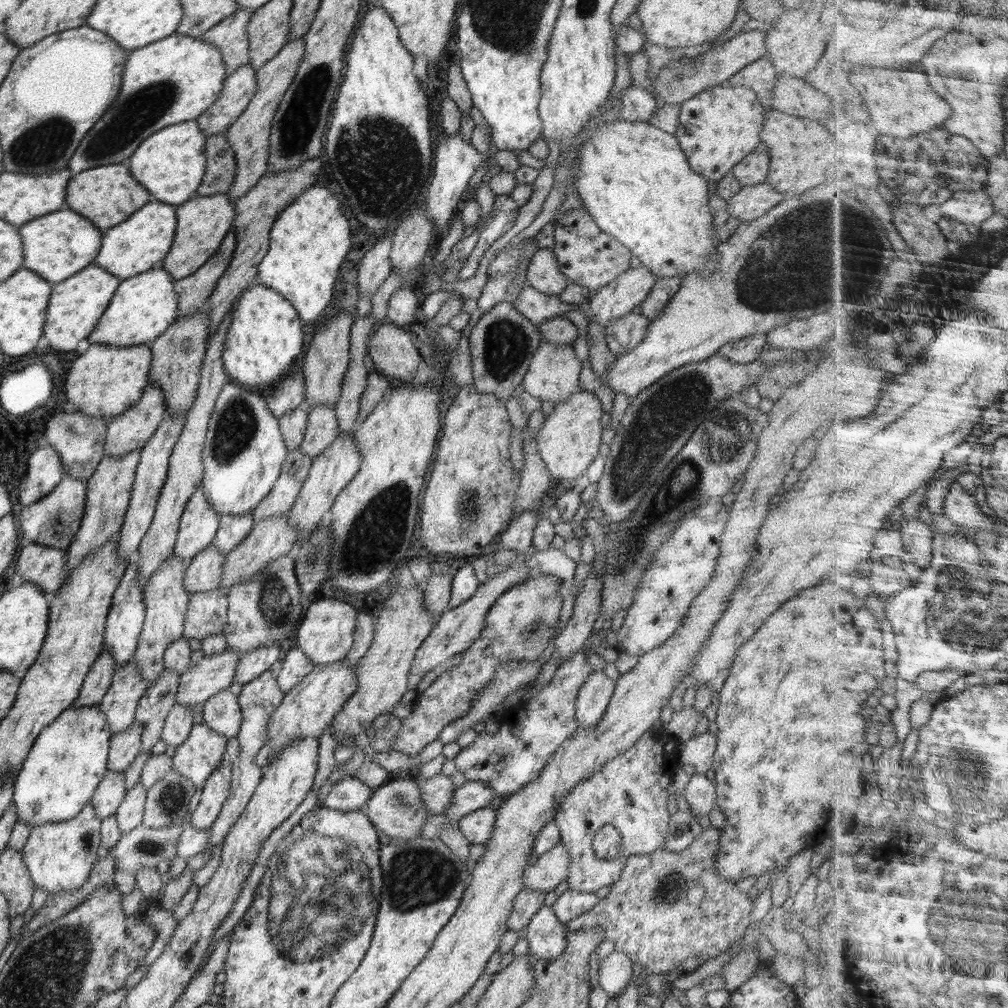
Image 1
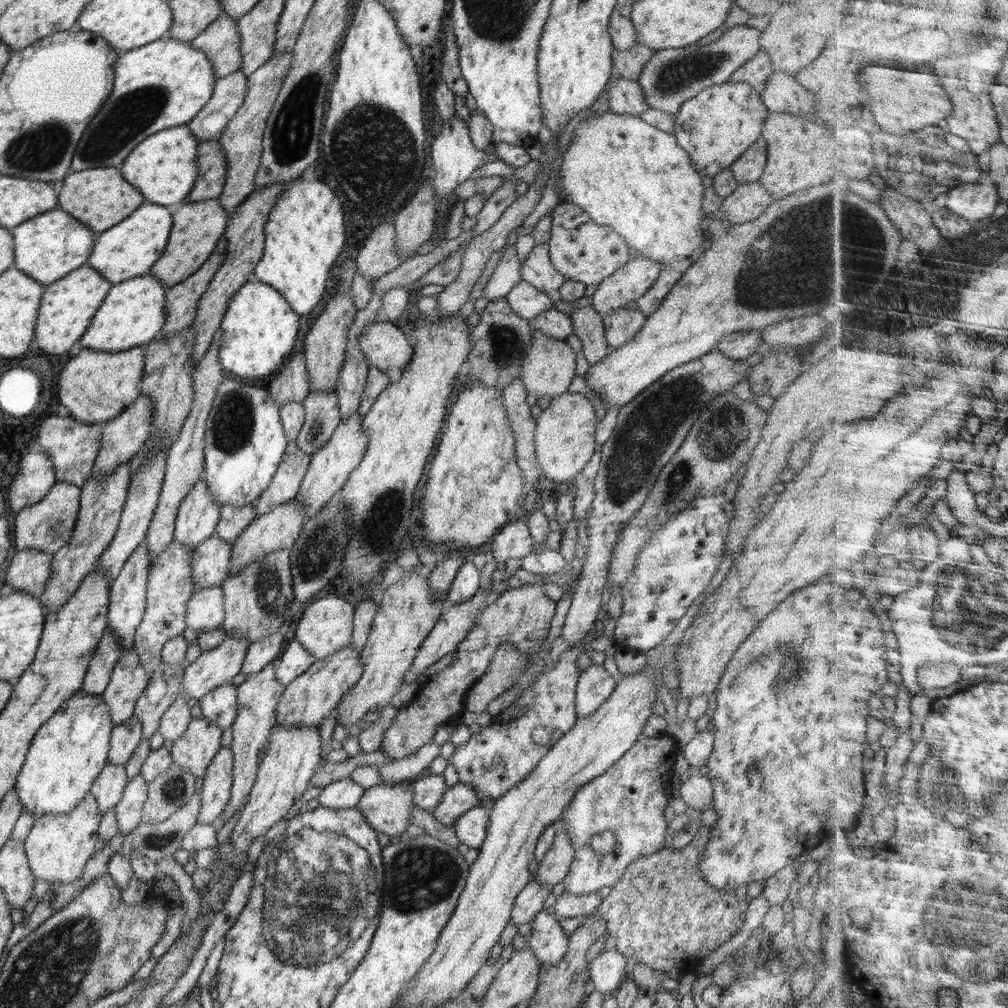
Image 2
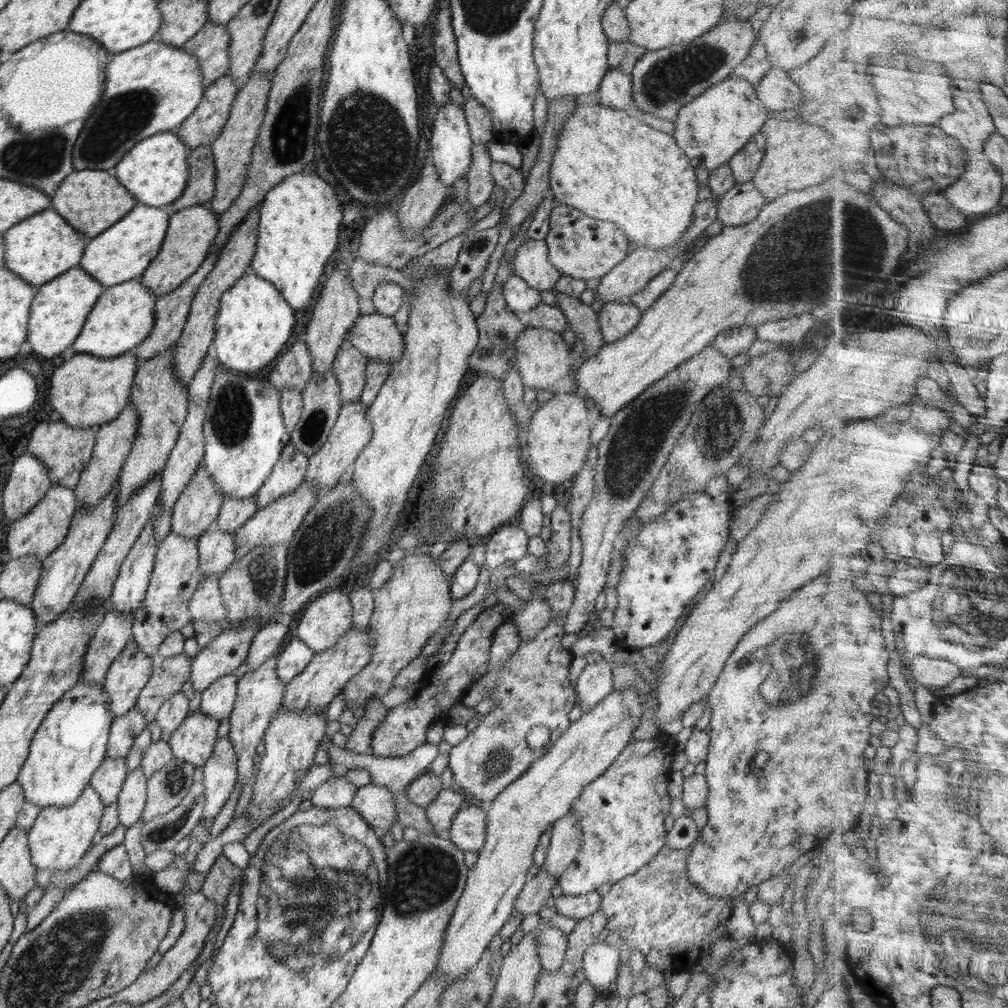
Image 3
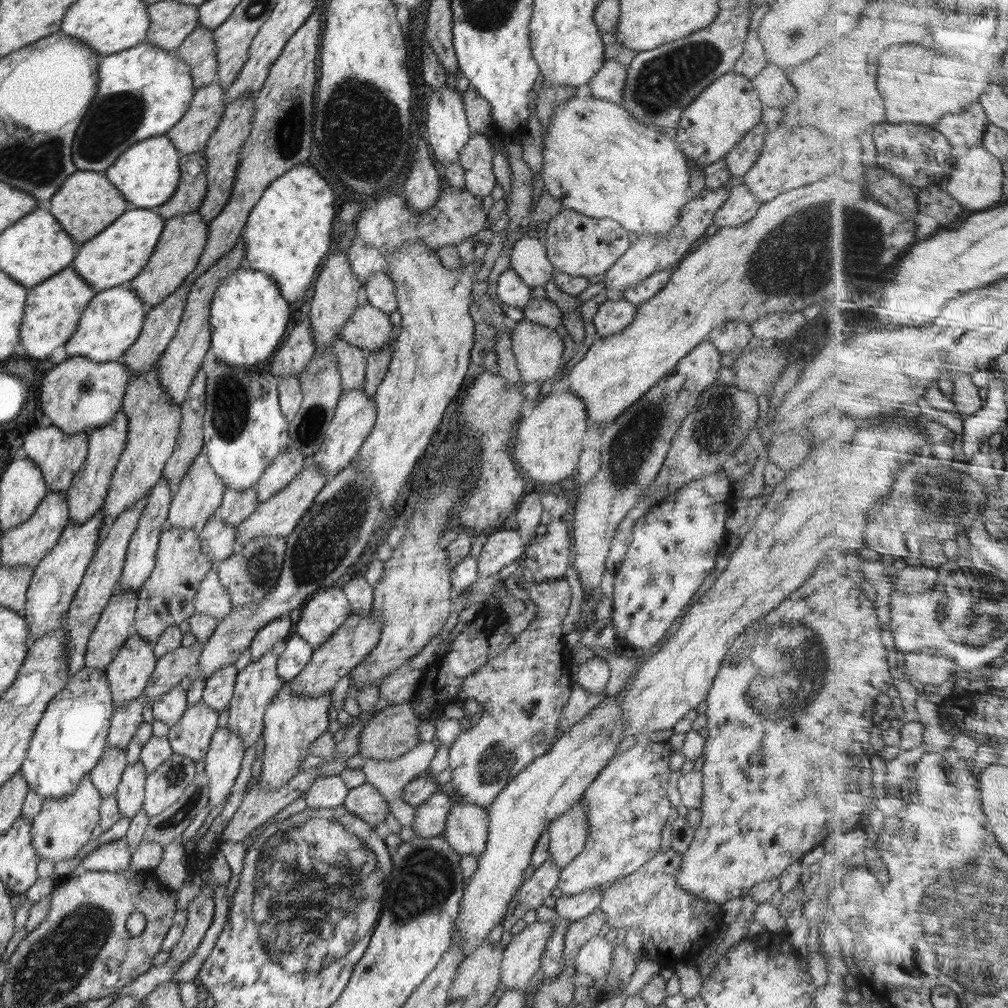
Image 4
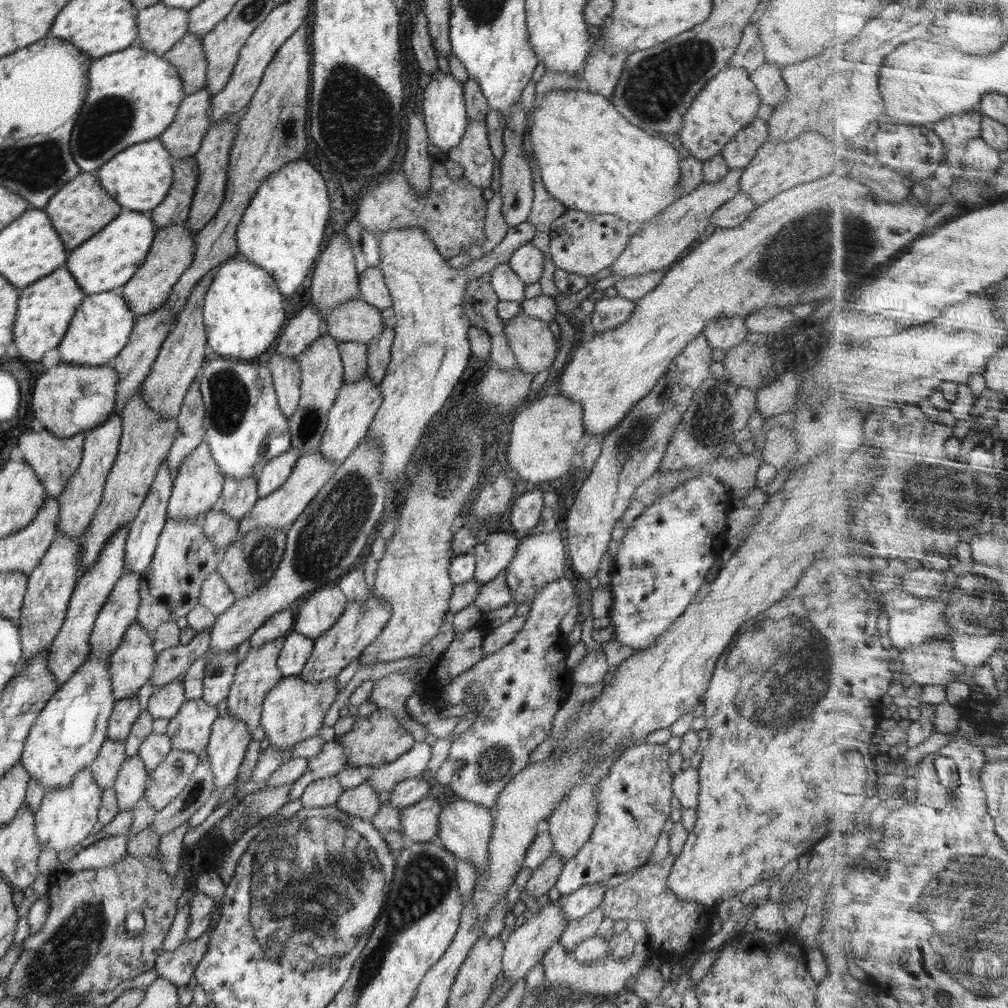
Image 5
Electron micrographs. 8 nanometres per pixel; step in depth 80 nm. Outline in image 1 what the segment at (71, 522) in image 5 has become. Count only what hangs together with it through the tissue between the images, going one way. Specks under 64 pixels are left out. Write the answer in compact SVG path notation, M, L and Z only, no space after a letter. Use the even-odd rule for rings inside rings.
M150 382L138 403L127 409L124 413L117 415L108 424L104 455L118 458L131 451L142 449L146 442L154 435L154 432L158 430L158 426L165 420L166 416L166 397L164 397L164 391L155 382Z

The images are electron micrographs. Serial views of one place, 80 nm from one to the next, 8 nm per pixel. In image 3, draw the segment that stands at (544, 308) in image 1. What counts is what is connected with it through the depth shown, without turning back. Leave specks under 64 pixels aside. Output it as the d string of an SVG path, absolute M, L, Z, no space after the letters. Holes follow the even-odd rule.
M516 275L506 280L501 291L508 308L514 313L530 312L531 308L543 303L540 291L530 288L525 280Z

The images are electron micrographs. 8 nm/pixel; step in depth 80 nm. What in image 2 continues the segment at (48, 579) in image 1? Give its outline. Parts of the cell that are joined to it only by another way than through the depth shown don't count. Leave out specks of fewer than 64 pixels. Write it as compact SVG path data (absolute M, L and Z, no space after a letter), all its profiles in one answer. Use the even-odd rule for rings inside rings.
M38 550L19 551L8 566L5 584L10 584L15 592L39 598L51 575L53 557L54 554L48 555Z

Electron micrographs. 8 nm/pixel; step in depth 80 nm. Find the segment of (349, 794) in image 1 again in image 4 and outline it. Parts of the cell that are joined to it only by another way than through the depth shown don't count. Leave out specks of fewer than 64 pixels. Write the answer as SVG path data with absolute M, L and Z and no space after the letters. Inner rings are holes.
M339 775L318 777L309 787L303 799L308 807L334 808L343 804L350 788Z

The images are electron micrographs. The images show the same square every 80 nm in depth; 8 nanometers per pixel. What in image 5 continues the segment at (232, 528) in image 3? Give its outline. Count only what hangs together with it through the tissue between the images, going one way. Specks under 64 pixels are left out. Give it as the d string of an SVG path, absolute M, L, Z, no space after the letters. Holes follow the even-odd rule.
M225 478L219 507L235 521L244 518L258 500L257 478L246 478L238 482L234 478Z

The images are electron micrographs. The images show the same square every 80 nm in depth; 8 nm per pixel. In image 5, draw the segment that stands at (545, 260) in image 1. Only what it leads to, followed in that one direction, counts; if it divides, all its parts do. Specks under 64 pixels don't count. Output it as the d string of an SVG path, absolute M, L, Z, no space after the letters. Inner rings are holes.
M531 242L520 245L510 257L508 264L524 284L539 282L543 272L544 255Z

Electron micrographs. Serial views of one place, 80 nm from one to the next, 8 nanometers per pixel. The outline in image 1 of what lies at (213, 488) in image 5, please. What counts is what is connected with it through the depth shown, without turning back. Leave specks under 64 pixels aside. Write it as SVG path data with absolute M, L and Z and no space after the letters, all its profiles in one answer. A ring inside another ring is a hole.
M196 489L179 520L175 556L188 566L194 557L213 544L219 526L219 514L211 508L205 492Z

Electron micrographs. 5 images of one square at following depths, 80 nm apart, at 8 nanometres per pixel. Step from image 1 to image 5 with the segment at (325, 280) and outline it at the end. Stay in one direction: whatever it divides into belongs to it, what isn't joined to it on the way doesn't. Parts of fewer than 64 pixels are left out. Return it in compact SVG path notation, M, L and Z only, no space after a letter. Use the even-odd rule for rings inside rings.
M304 158L287 162L260 183L237 228L238 253L267 270L284 297L291 298L307 284L316 257L326 244L324 230L330 218L330 199L324 176Z

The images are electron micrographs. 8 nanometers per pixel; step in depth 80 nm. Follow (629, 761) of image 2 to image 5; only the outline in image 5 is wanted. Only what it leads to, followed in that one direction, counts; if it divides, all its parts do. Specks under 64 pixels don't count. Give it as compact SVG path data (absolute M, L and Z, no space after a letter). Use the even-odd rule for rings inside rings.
M632 744L612 763L608 774L598 781L595 797L599 817L588 842L563 863L562 873L554 886L561 895L572 894L582 886L606 882L613 876L628 873L651 857L664 822L673 810L671 786L674 773L668 766L670 754L665 744Z

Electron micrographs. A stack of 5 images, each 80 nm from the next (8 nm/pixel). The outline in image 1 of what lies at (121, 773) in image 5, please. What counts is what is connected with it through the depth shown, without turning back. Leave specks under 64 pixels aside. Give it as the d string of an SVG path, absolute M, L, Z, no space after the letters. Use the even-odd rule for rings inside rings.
M141 782L136 783L131 789L126 789L125 797L114 814L122 834L125 835L135 826L142 824L146 799L147 788L144 788Z

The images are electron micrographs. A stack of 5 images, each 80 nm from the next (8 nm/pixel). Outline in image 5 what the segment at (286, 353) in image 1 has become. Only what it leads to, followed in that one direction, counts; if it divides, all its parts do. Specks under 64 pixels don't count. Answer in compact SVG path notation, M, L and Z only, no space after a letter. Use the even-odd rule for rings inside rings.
M242 254L225 261L216 269L212 284L203 297L203 323L207 343L213 350L213 356L237 361L251 361L267 356L278 341L276 336L280 326L286 320L285 297L274 284L272 275L263 268L250 262Z

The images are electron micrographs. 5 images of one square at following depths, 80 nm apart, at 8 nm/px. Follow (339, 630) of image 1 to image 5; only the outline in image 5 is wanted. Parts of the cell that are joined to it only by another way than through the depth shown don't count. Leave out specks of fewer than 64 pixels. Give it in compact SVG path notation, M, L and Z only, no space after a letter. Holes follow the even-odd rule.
M337 585L310 593L296 606L298 618L294 622L294 631L314 642L340 618L348 601Z

